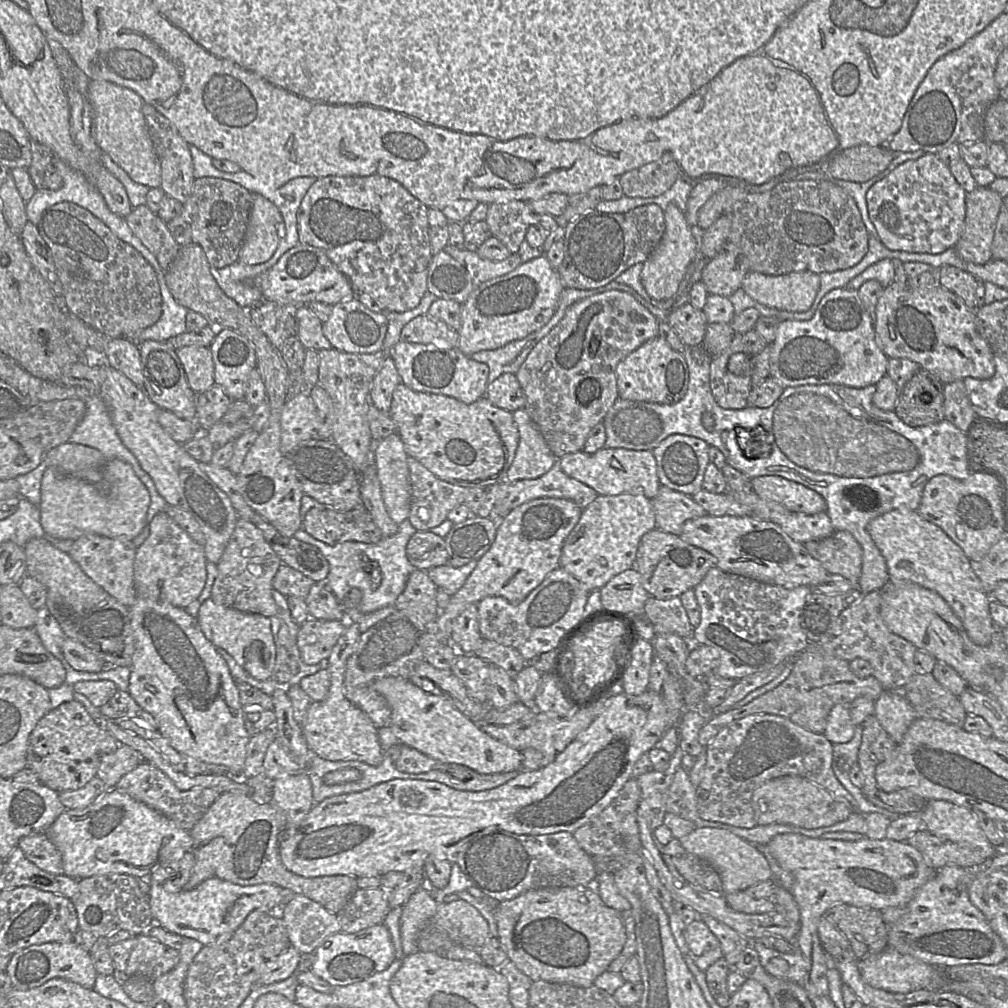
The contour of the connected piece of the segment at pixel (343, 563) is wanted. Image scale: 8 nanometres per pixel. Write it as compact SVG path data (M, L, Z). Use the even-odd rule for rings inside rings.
M404 520L402 523L399 523L399 530L397 531L396 534L392 535L392 536L388 536L388 537L384 537L381 541L377 542L377 543L362 543L362 542L356 542L356 541L346 541L346 542L335 542L333 544L329 544L329 543L324 543L320 540L315 539L313 536L311 536L309 533L307 533L304 529L299 529L298 531L296 531L296 533L293 535L296 539L302 541L302 542L306 542L309 544L312 544L314 546L316 546L321 553L325 556L325 558L327 559L328 563L329 563L329 573L328 576L325 580L325 582L317 582L317 583L324 583L325 587L328 591L333 592L334 595L337 597L337 599L339 601L342 601L346 598L346 595L349 593L349 591L353 588L358 588L362 591L362 599L361 602L359 604L359 611L364 613L364 614L368 614L368 613L372 613L375 612L379 609L382 609L382 607L384 606L392 606L396 599L398 598L398 596L403 592L403 590L405 589L407 580L409 575L412 573L412 571L414 569L416 569L408 560L407 557L407 553L406 553L406 547L407 547L407 543L409 541L409 539L411 538L411 536L416 532L417 530L411 525L411 523L408 520Z

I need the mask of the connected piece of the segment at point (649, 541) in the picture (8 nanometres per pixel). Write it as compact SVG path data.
M654 528L642 536L632 568L640 574L650 596L670 599L694 588L714 566L716 558L706 550L689 544L679 535Z

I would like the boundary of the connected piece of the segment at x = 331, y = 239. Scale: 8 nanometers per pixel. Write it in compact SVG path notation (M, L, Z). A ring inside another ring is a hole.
M327 176L319 178L309 188L297 211L299 243L323 250L336 267L348 278L354 292L356 294L369 294L381 307L381 312L405 312L417 307L423 296L428 292L428 267L433 257L428 234L428 209L427 206L415 198L403 185L385 176Z

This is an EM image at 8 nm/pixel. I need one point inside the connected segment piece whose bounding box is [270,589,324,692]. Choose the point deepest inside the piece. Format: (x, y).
(289, 669)

